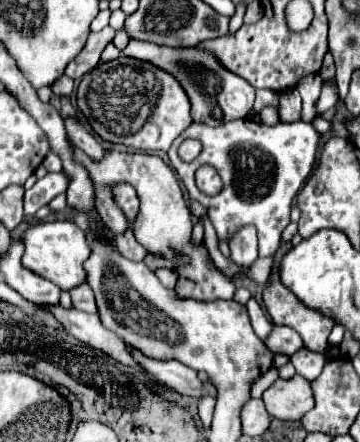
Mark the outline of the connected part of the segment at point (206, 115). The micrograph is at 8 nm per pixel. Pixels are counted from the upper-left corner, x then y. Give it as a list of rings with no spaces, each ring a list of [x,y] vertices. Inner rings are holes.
[[[130,40],[130,44],[124,50],[124,56],[144,60],[150,64],[156,64],[160,70],[166,70],[172,74],[184,92],[188,94],[188,100],[192,104],[192,118],[194,122],[202,122],[206,126],[218,126],[222,122],[246,118],[248,112],[252,110],[254,104],[254,88],[252,84],[246,84],[244,78],[228,72],[212,52],[204,48],[166,48],[166,46],[156,46],[148,42],[138,42]]]

